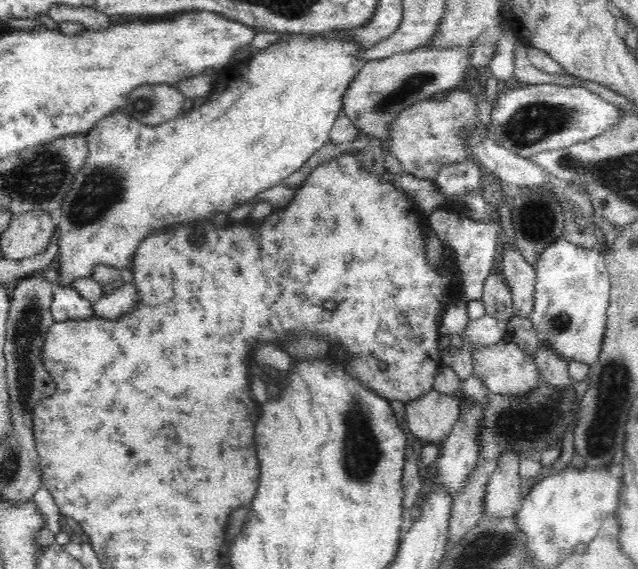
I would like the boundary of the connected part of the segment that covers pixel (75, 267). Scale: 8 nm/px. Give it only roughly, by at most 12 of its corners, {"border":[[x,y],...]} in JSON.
{"border":[[279,33],[152,126],[88,133],[60,278],[230,213],[324,144],[367,48]]}

